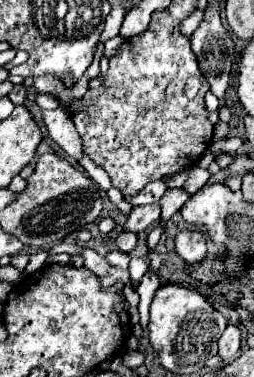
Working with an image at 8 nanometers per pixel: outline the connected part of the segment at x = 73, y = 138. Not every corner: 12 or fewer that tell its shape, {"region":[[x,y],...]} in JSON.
{"region":[[65,109],[43,111],[49,137],[73,159],[81,137]]}

